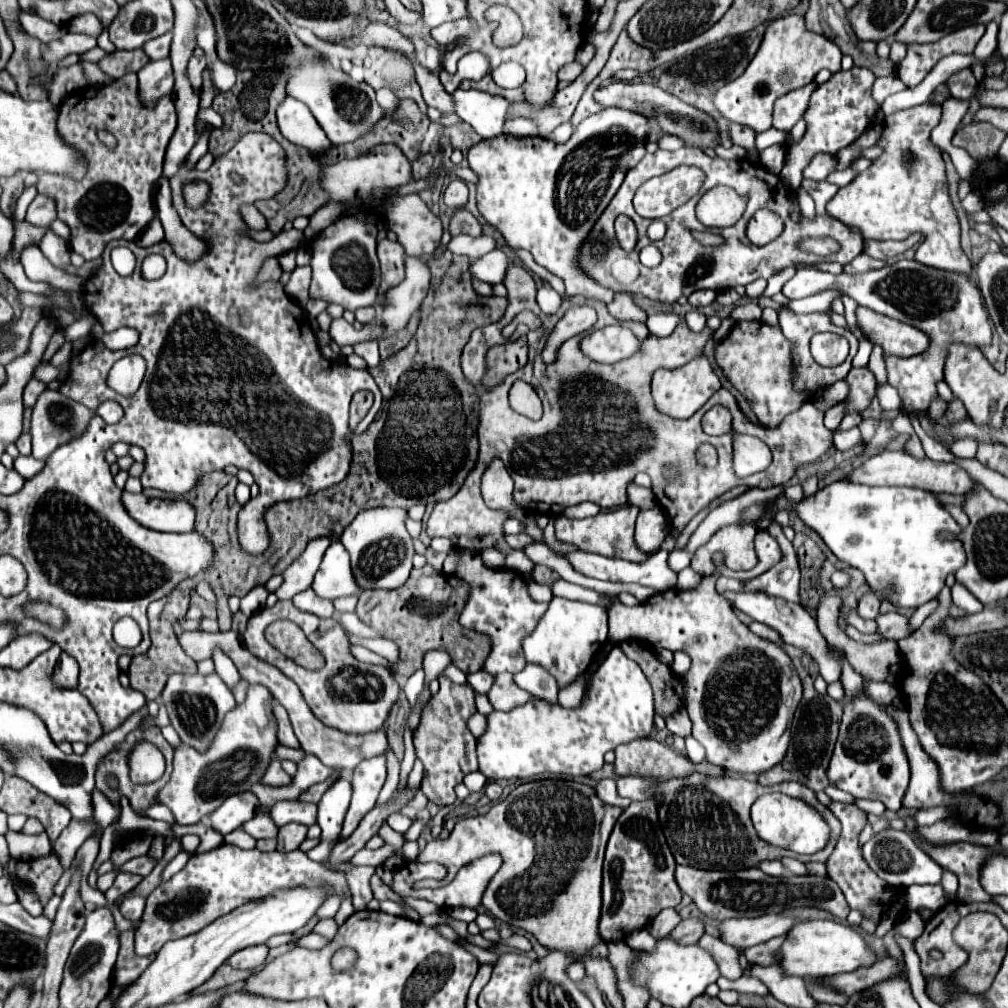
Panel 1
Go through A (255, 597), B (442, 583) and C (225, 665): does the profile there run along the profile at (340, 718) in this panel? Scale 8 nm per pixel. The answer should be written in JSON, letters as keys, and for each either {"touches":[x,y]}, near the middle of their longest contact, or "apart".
{"A":{"touches":[256,611]},"B":{"touches":[395,676]},"C":"apart"}

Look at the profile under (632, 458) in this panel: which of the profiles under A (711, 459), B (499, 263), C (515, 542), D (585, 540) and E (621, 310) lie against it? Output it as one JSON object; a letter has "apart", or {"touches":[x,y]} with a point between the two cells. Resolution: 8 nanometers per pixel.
{"A":{"touches":[716,451]},"B":{"touches":[506,272]},"C":{"touches":[511,547]},"D":{"touches":[614,508]},"E":{"touches":[611,314]}}

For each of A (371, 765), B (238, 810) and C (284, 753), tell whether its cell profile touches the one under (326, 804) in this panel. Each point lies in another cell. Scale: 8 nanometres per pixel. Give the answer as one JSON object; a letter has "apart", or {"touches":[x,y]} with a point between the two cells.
{"A":{"touches":[347,808]},"B":"apart","C":"apart"}

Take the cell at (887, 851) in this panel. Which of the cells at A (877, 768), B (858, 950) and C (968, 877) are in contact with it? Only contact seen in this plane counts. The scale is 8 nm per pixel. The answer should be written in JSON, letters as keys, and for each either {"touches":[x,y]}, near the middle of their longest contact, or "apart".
{"A":"apart","B":"apart","C":{"touches":[931,857]}}

